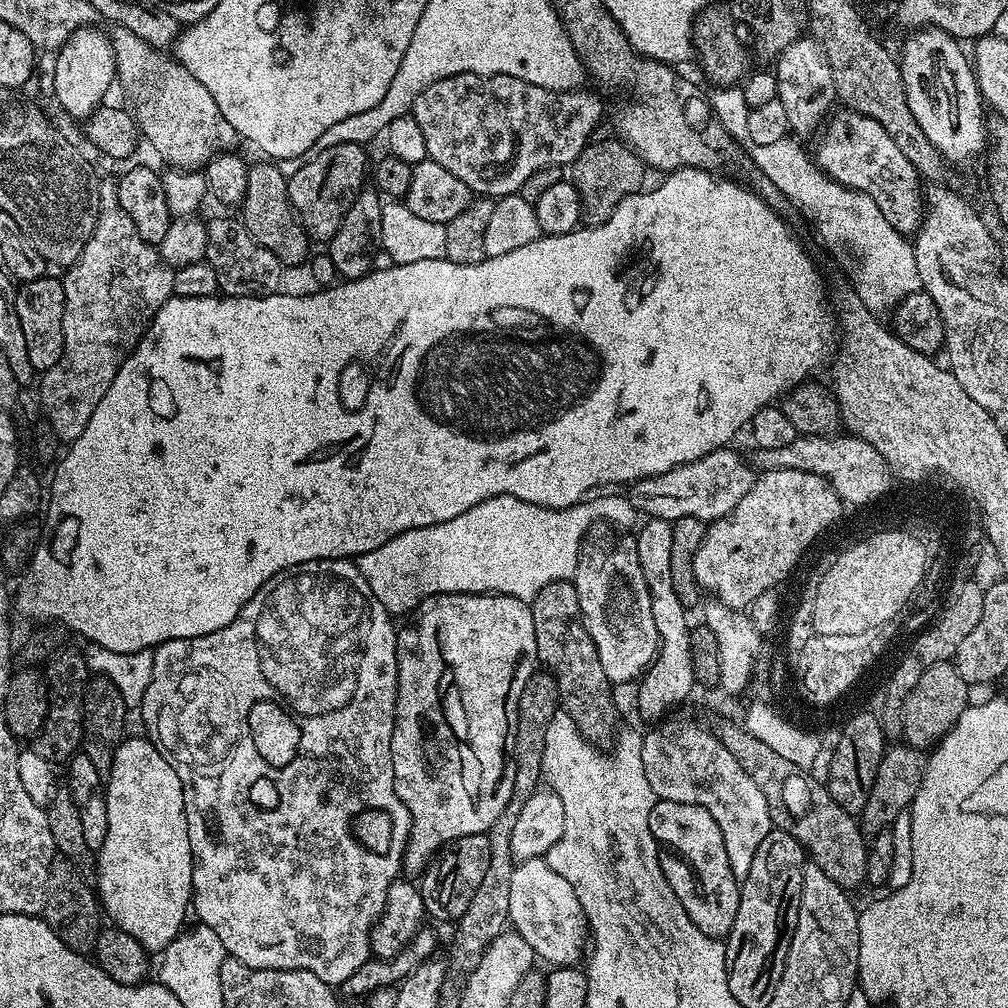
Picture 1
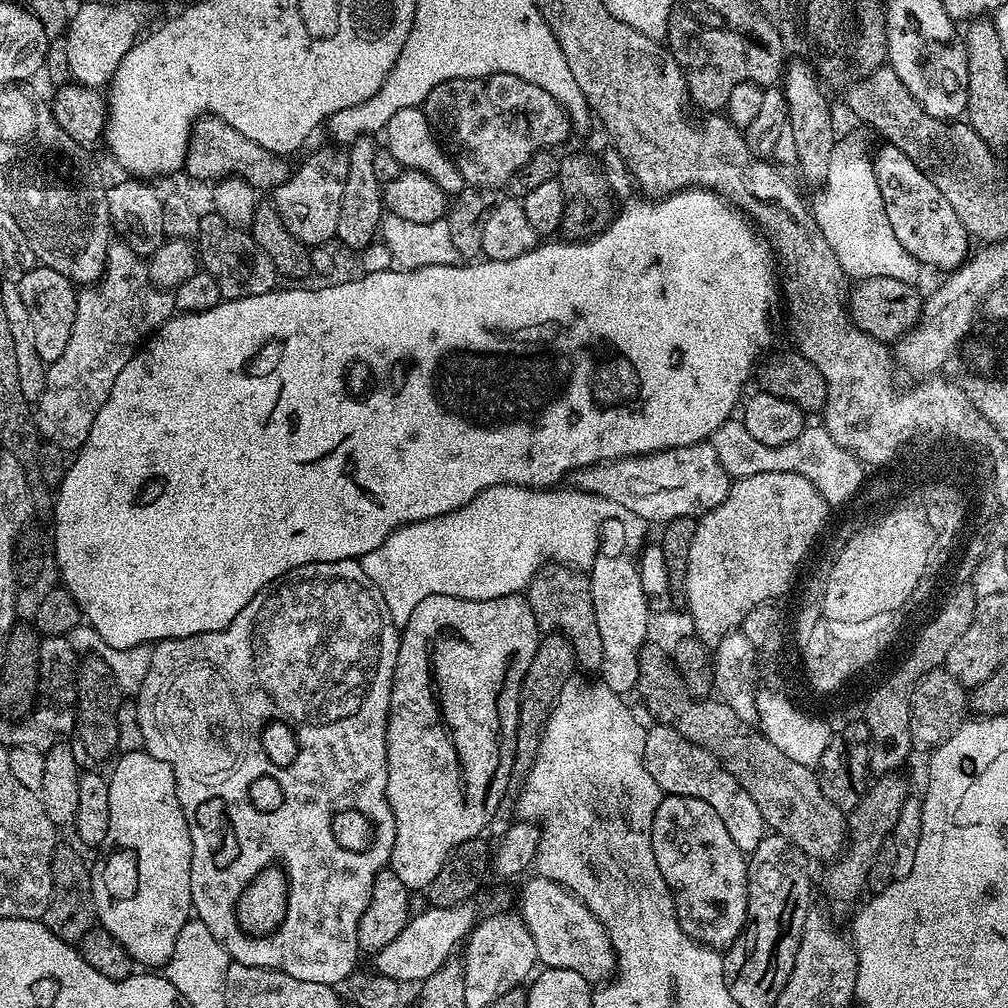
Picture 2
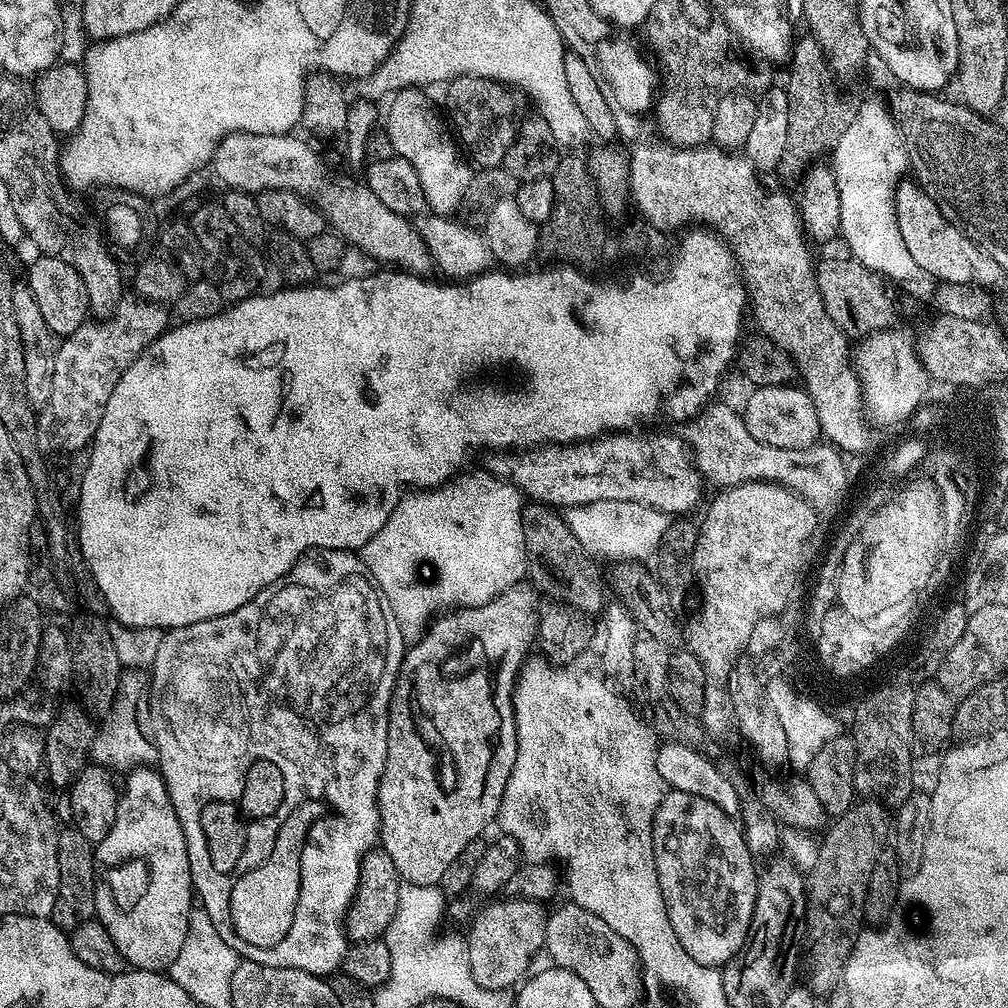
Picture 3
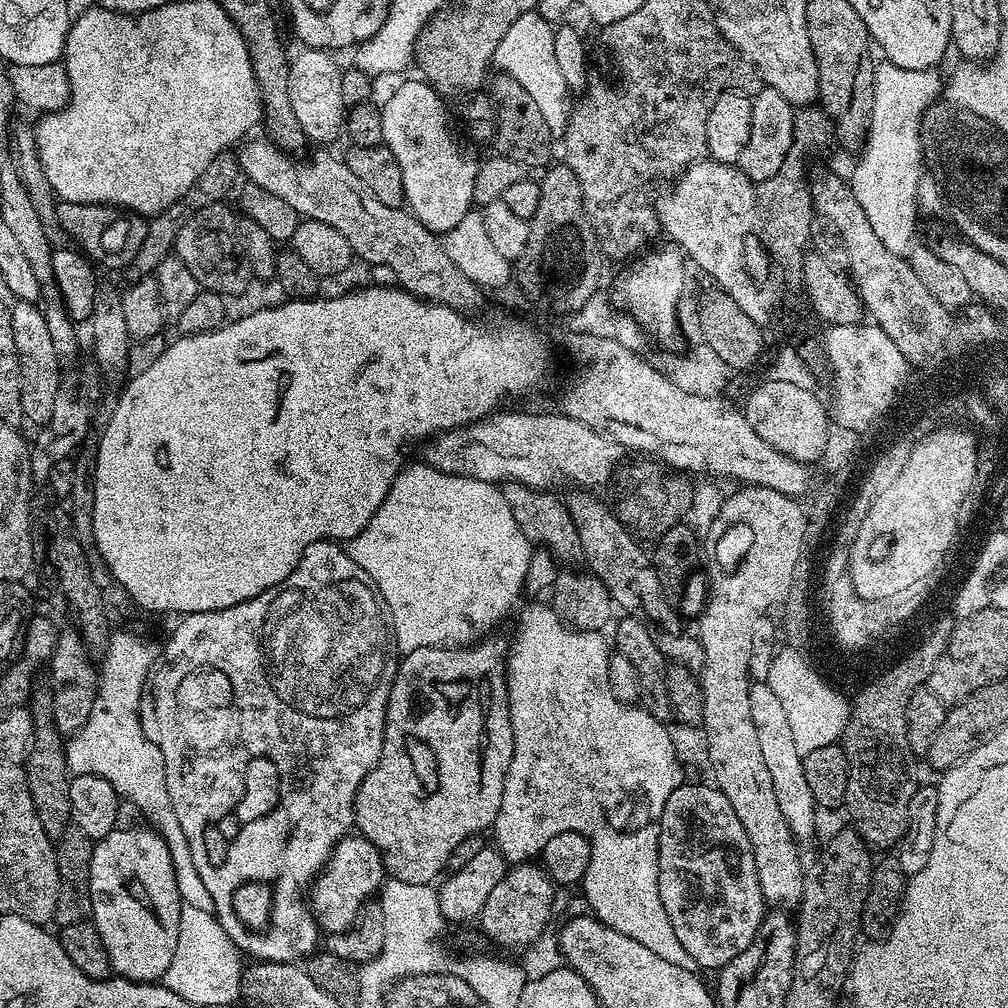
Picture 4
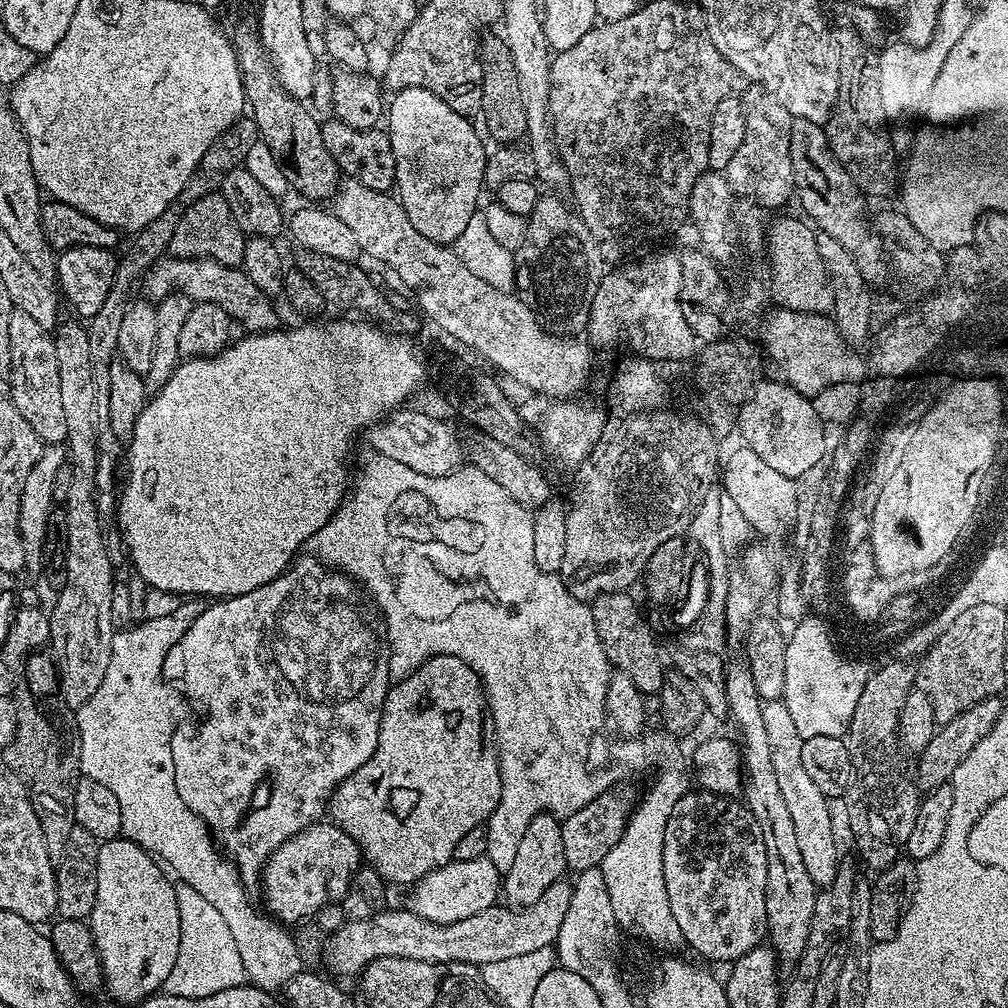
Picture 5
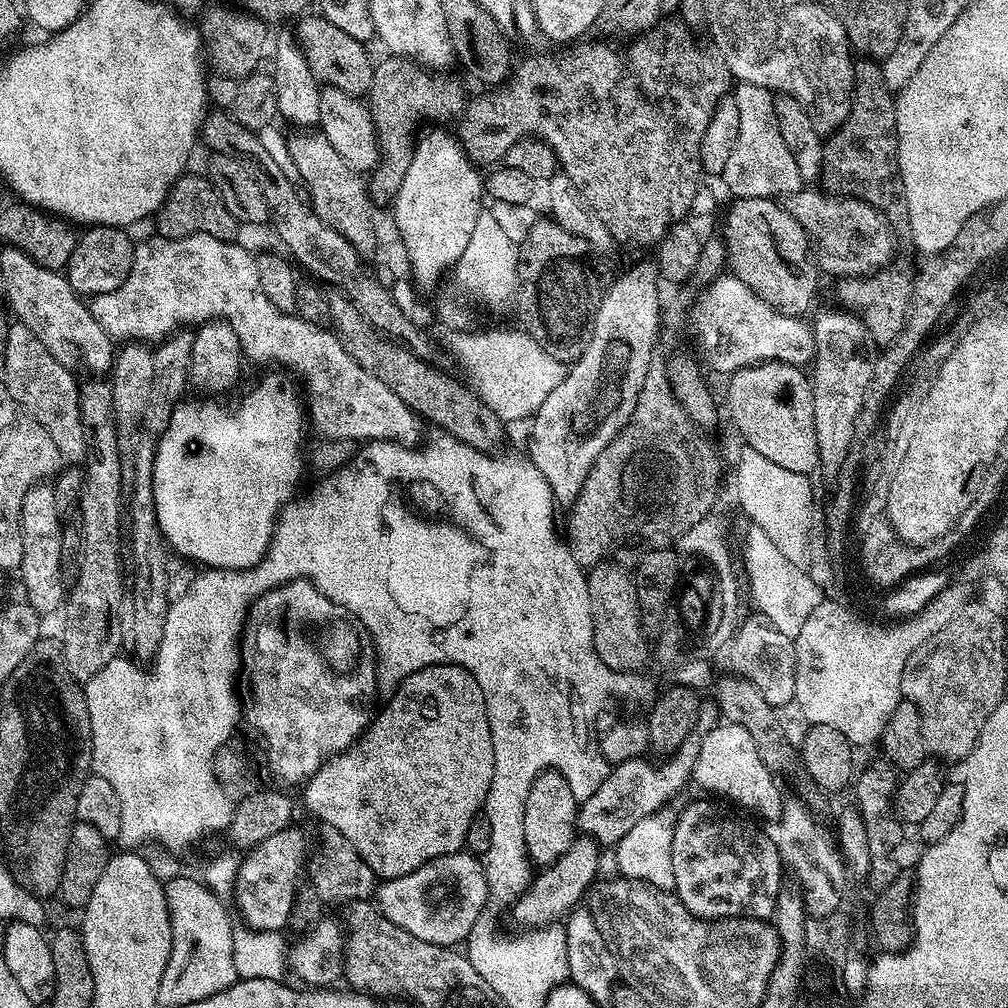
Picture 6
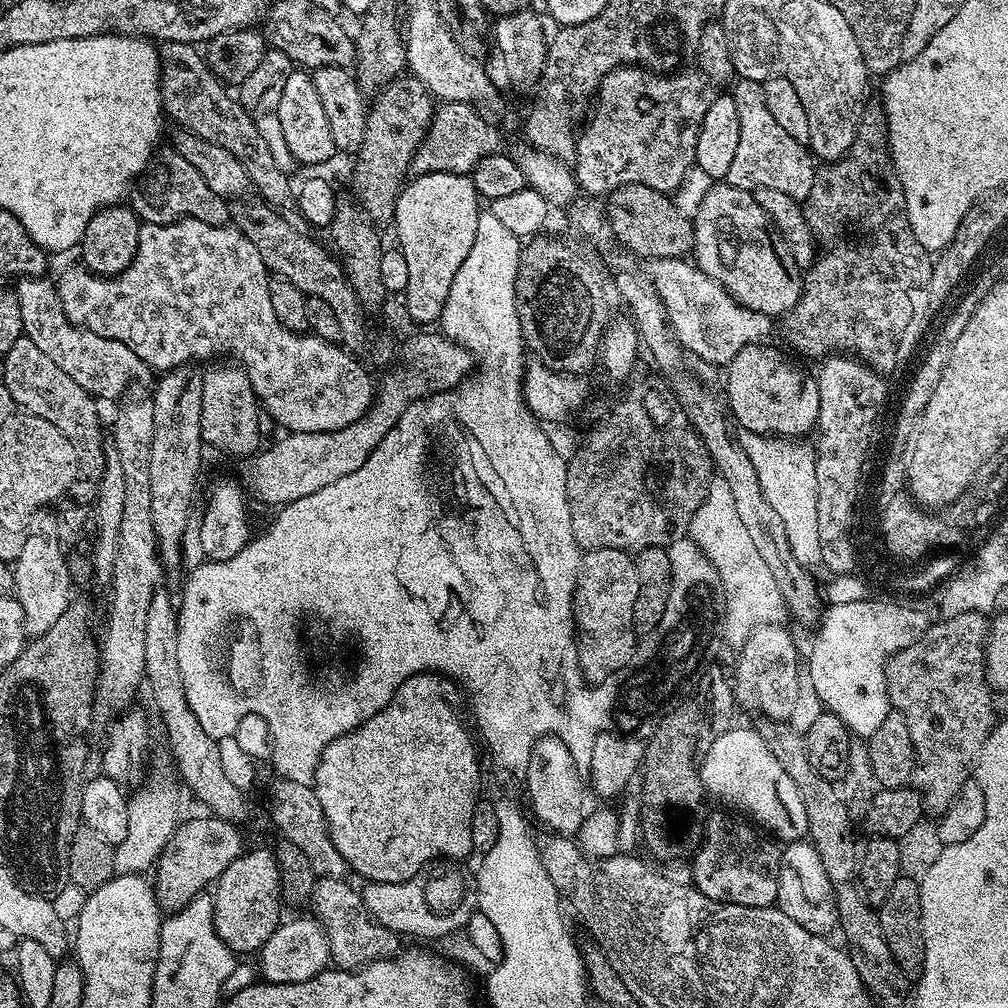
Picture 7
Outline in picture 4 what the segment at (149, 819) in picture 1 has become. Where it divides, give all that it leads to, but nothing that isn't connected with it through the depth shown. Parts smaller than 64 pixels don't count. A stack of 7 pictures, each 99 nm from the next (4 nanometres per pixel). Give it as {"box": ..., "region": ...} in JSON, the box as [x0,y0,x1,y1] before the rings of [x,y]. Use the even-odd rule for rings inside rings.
{"box":[90,826,182,982],"region":[[[117,826],[110,834],[93,843],[90,858],[90,898],[92,899],[90,919],[96,925],[98,934],[106,946],[106,954],[110,954],[112,971],[117,977],[156,982],[166,974],[174,958],[174,950],[178,946],[182,901],[174,862],[170,858],[170,850],[166,842],[157,834],[155,828],[143,827]]]}

